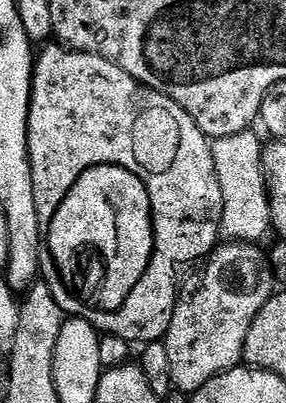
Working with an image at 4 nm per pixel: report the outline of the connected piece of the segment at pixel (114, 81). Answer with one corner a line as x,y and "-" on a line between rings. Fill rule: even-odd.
61,44
50,45
43,45
37,51
34,81
30,88
28,148
32,192
36,192
36,216
40,216
43,228
50,227
56,208
60,208
64,196
68,196
72,184
76,184
80,175
94,166
119,166
135,174
146,185
150,197
150,214
154,218
154,255
144,276
140,276
140,284
132,288
121,308
99,313
93,323
95,330
102,334
115,334
131,344
163,341
180,301
178,273
193,262
209,259
220,242
224,196
220,192
220,180
216,180
211,139
200,132
192,116
188,116
180,104
142,86
107,58
79,54

